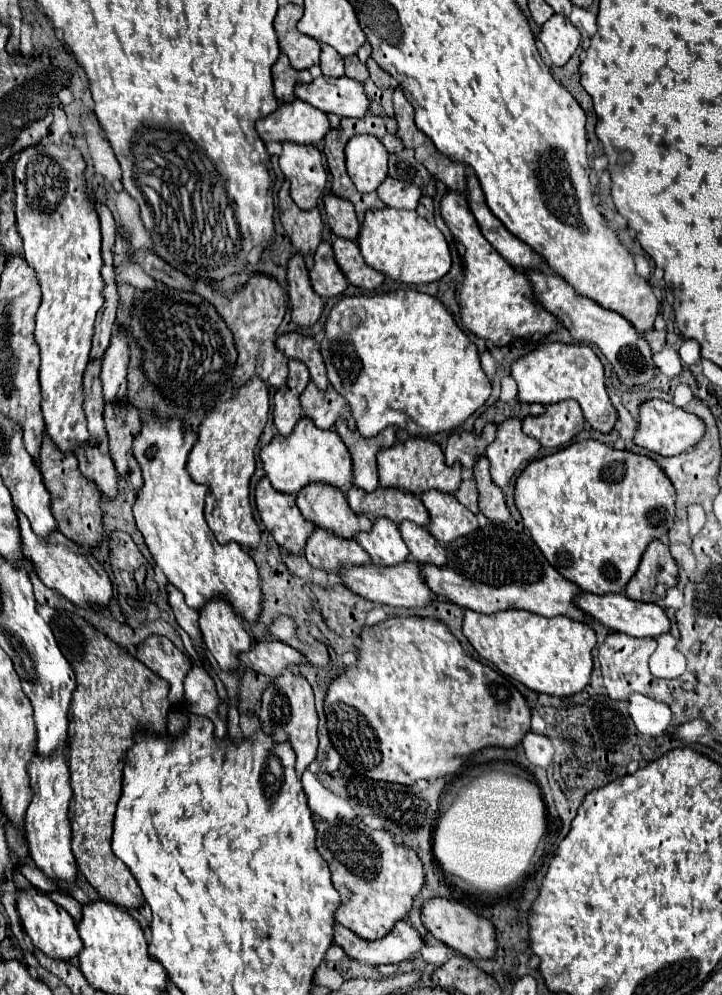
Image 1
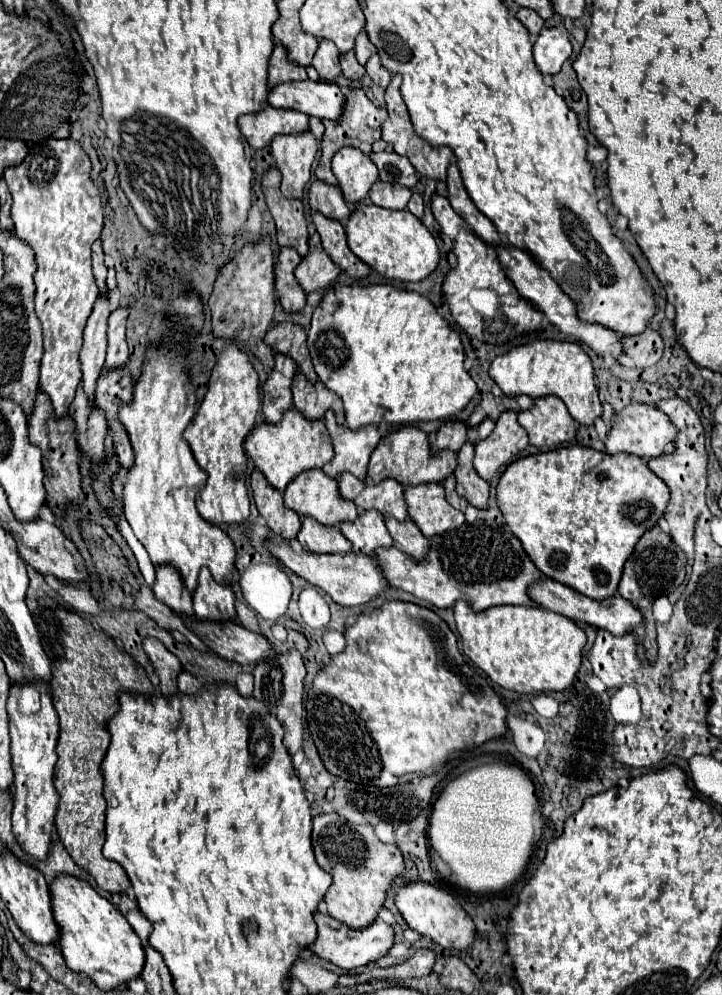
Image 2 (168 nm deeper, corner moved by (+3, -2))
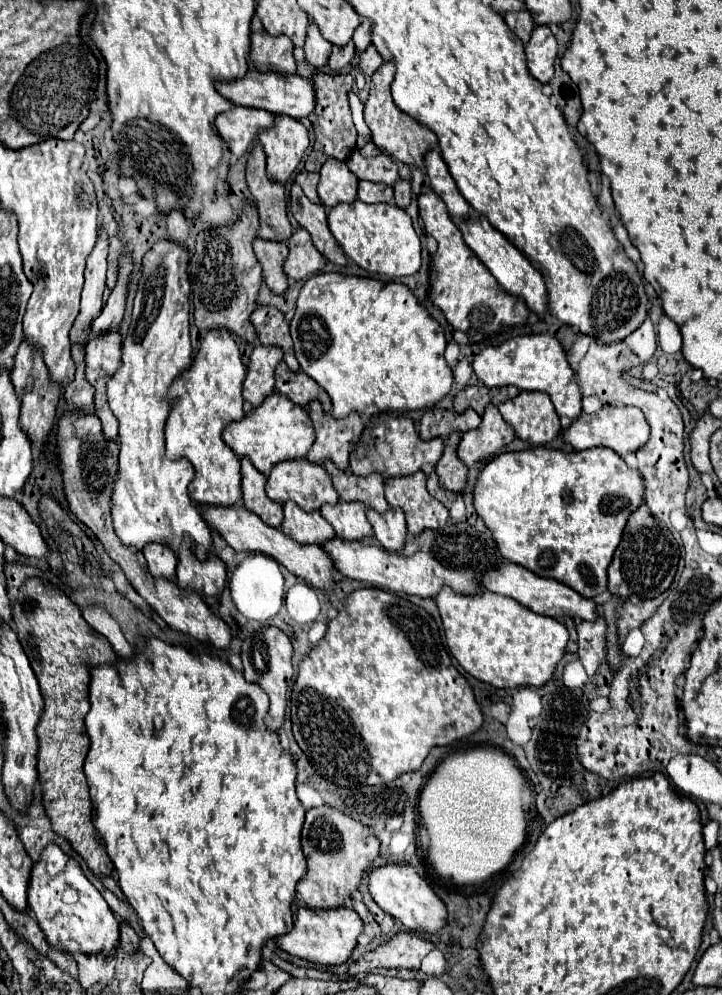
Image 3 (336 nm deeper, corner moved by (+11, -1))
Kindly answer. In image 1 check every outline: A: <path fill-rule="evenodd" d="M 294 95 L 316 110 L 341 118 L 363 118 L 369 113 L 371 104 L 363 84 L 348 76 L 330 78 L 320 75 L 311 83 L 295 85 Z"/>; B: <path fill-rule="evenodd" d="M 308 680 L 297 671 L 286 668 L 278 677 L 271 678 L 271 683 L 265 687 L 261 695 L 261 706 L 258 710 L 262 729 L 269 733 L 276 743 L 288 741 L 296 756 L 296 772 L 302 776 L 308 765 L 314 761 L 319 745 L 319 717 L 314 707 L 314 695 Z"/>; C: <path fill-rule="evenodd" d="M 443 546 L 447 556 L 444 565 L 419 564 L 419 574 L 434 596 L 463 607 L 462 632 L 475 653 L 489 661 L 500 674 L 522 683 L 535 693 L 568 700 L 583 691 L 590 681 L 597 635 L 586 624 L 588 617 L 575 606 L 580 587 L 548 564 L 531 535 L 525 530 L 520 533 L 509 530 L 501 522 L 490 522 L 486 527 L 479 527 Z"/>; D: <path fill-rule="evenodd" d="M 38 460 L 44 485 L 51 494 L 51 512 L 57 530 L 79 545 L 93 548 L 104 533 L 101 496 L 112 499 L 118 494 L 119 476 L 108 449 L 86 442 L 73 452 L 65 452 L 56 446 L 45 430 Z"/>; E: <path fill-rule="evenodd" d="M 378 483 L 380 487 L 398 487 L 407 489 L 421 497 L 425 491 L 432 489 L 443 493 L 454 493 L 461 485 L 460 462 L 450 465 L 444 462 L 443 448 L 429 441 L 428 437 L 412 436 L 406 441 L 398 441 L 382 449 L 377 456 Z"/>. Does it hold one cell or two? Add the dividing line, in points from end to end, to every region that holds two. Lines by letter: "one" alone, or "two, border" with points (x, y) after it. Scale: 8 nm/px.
A: one
B: one
C: two, border (464, 610), (472, 608), (491, 613), (520, 608), (544, 617), (562, 614), (584, 622)
D: two, border (73, 452), (77, 458), (79, 470), (95, 484), (101, 495)
E: one

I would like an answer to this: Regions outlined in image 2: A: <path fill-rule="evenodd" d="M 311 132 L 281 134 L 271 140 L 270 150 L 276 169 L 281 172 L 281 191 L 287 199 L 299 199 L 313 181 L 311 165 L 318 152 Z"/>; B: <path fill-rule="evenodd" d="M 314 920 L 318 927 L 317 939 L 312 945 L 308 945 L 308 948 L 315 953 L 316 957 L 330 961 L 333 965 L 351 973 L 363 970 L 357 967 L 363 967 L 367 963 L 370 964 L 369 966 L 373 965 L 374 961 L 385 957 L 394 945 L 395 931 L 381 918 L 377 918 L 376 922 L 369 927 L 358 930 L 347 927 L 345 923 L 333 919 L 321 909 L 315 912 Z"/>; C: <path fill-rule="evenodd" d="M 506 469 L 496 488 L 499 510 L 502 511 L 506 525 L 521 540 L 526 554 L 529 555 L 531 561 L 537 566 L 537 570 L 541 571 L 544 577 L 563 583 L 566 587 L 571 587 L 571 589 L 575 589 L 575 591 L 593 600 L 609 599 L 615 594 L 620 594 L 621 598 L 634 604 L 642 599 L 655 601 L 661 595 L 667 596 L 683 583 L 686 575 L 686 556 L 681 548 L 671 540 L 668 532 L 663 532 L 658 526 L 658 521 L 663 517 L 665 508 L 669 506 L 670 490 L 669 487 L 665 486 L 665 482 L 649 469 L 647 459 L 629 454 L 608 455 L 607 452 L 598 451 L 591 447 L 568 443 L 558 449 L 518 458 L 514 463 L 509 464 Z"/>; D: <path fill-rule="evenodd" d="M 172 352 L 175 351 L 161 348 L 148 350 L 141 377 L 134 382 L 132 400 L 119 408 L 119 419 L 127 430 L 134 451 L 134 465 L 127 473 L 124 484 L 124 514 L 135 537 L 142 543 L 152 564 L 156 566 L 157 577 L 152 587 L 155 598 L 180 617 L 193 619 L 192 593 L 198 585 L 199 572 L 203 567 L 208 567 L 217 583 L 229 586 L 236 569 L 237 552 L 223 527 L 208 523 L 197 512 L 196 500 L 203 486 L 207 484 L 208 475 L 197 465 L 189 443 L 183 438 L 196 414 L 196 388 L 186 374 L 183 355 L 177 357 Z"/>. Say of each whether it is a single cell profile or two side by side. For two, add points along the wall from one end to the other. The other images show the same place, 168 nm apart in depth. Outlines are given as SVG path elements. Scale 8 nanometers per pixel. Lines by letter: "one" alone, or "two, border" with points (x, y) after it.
A: one
B: one
C: two, border (657, 526), (649, 528), (638, 539), (625, 560), (617, 584), (618, 593)
D: two, border (156, 566), (161, 564), (171, 565), (178, 572), (184, 587), (191, 594)

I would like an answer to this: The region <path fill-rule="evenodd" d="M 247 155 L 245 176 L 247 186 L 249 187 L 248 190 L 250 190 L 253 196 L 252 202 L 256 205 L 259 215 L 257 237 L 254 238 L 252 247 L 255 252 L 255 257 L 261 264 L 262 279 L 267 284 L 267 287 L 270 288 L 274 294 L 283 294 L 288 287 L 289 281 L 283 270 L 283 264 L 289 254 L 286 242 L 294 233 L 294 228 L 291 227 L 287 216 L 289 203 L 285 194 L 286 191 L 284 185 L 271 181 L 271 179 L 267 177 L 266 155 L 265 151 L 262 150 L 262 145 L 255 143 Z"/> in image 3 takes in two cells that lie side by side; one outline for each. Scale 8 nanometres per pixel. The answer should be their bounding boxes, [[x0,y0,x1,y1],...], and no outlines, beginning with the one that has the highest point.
[[245,143,294,242],[252,237,289,294]]

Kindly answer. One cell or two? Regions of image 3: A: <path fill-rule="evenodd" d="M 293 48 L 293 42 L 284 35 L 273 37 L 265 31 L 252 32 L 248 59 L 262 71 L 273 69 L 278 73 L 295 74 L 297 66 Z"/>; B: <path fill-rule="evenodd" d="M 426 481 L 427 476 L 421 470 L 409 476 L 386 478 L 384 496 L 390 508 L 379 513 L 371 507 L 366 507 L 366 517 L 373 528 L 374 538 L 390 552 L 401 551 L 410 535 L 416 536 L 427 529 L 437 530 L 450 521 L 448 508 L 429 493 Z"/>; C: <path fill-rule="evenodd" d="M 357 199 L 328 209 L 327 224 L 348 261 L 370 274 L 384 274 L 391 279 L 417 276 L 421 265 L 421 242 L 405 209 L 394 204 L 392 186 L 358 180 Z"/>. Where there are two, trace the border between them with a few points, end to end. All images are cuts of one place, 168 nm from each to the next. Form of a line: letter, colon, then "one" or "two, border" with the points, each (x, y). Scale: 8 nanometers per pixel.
A: one
B: two, border (390, 508), (398, 508), (403, 513), (406, 532), (409, 535)
C: two, border (358, 200), (360, 199), (365, 203), (393, 203)

